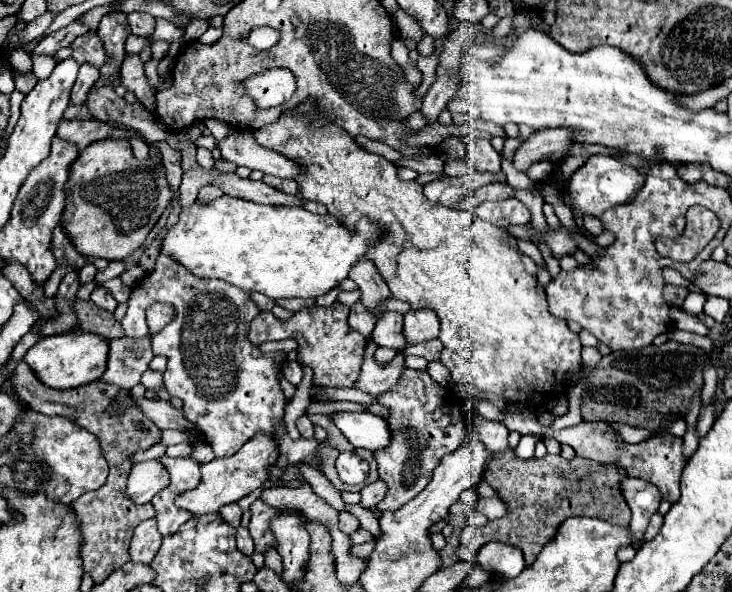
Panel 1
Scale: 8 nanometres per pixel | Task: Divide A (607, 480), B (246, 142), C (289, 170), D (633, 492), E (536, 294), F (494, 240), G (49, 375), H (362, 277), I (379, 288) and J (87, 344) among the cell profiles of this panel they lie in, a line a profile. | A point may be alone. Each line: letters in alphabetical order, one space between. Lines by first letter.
A
B C
D
E F
G J
H I

